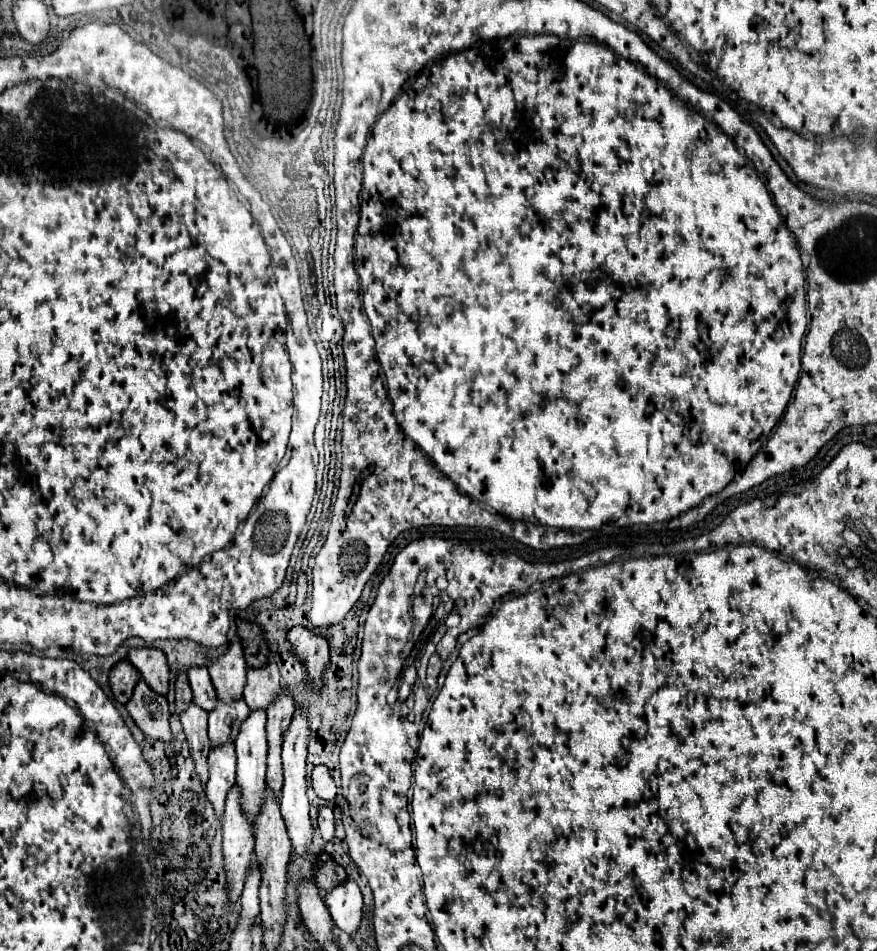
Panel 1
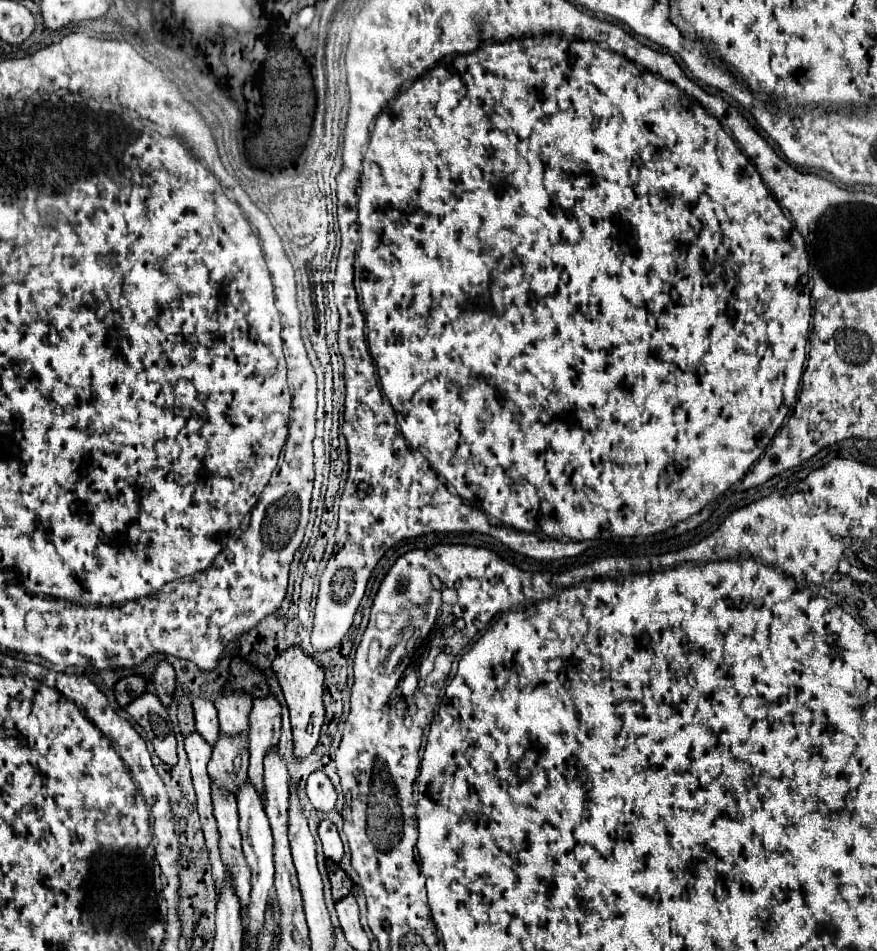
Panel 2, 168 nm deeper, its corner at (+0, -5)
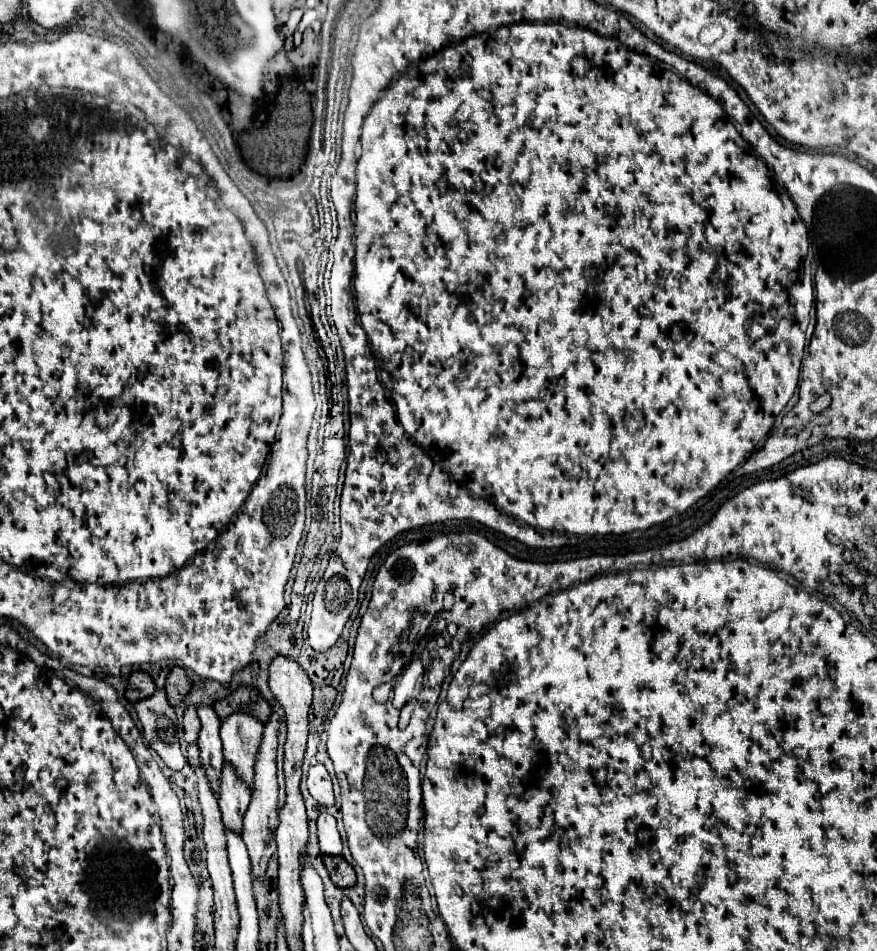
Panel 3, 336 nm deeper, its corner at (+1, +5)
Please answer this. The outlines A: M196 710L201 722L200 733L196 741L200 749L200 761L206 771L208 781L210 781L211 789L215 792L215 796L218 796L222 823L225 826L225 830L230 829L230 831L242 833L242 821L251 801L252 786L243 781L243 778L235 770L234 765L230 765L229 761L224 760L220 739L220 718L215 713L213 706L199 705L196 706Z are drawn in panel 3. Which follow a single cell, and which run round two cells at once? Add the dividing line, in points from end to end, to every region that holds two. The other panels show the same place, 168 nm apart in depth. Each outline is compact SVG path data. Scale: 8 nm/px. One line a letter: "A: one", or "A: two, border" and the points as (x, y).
A: two, border (224, 760), (221, 766), (218, 795)

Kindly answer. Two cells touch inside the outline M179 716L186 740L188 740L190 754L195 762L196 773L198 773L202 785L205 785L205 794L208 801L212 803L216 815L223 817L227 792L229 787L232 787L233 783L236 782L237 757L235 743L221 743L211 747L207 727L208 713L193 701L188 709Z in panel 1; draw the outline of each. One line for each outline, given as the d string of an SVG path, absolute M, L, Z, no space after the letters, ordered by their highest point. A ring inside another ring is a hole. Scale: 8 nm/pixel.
M192 701L188 709L179 716L190 754L195 762L196 773L202 785L205 785L209 775L208 755L211 749L207 727L208 713Z
M221 743L211 747L208 755L209 775L205 794L216 815L223 817L227 792L236 782L237 757L235 743Z

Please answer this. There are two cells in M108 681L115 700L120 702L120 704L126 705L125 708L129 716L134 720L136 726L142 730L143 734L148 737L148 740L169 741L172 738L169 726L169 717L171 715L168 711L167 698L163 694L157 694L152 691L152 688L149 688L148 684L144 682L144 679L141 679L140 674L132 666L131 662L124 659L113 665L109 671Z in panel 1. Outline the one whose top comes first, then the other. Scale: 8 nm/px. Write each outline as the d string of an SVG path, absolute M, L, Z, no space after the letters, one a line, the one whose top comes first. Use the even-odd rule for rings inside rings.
M127 659L113 665L109 671L108 681L115 700L120 704L127 704L140 679L140 674Z
M144 679L138 681L125 705L129 716L148 740L169 741L172 738L167 698L152 691Z

